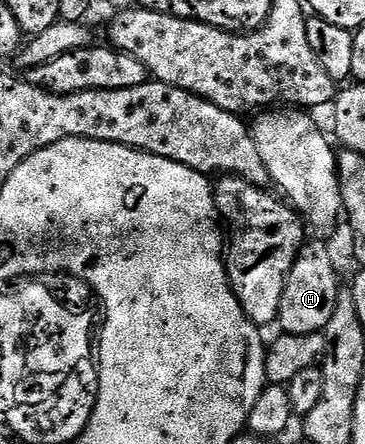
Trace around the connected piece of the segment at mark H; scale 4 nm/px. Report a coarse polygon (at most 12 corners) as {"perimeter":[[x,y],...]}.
{"perimeter":[[309,240],[286,279],[279,328],[323,333],[340,301],[331,251]]}

